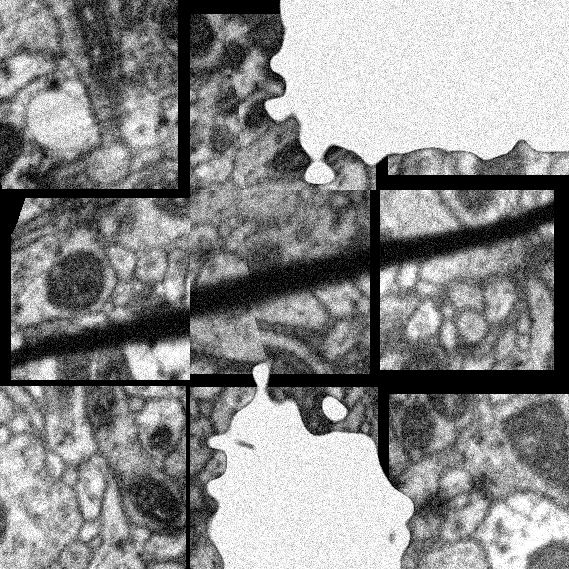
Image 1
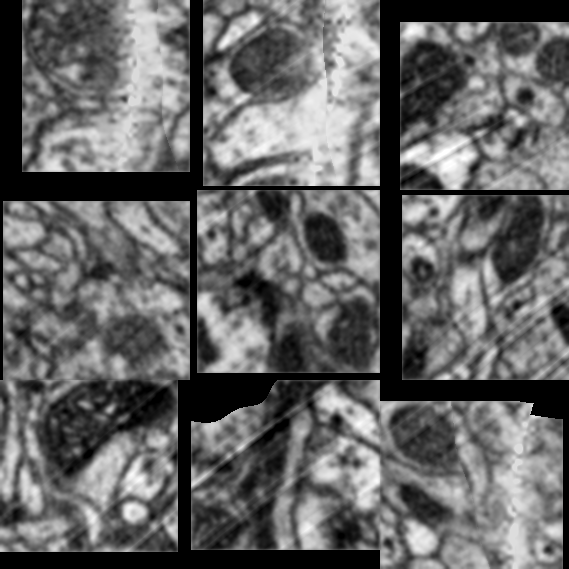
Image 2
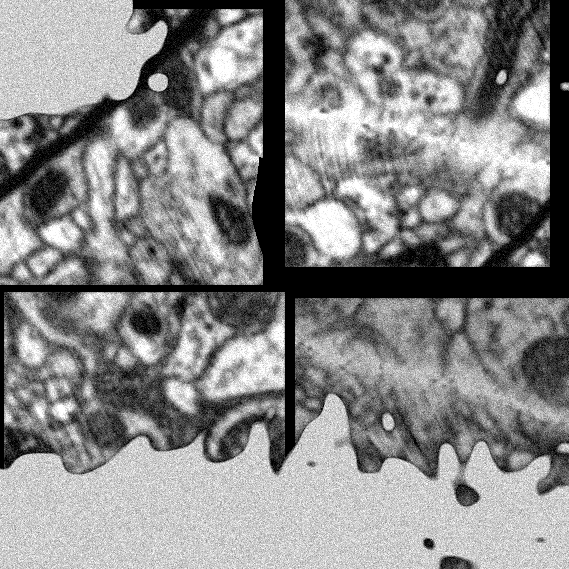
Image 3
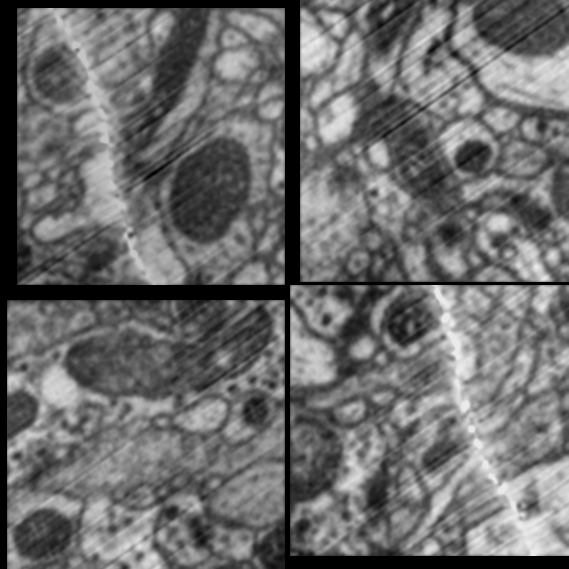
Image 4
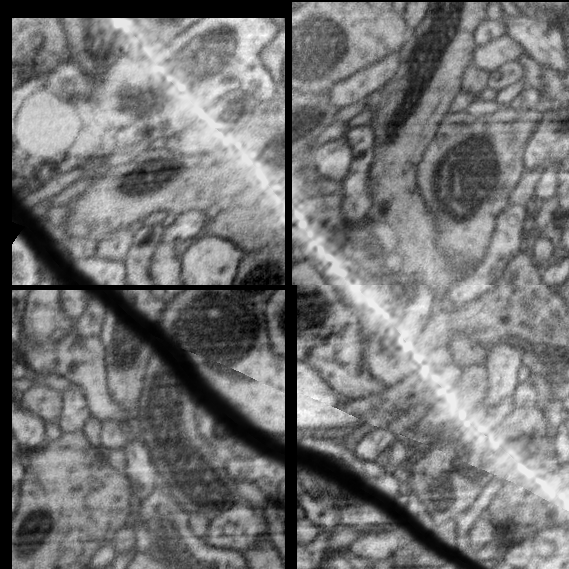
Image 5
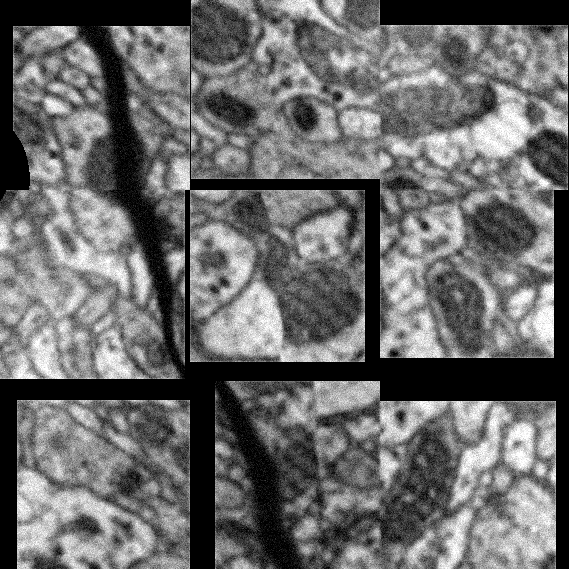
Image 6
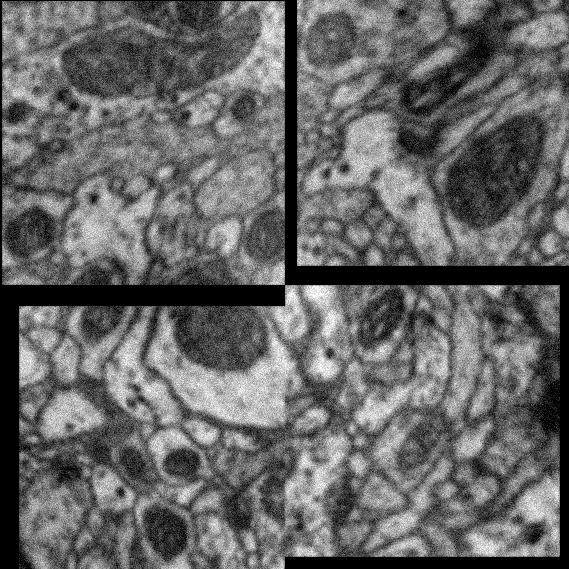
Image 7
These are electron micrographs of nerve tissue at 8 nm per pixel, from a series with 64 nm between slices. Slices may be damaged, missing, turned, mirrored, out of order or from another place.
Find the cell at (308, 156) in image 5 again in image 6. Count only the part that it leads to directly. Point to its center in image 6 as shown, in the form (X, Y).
(185, 179)

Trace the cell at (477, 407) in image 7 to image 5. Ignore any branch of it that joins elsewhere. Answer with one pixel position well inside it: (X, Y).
(503, 364)

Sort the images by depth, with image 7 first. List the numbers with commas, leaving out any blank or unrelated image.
7, 4, 6, 5, 1, 3, 2

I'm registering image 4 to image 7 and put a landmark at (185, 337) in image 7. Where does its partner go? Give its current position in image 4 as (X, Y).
(483, 21)

